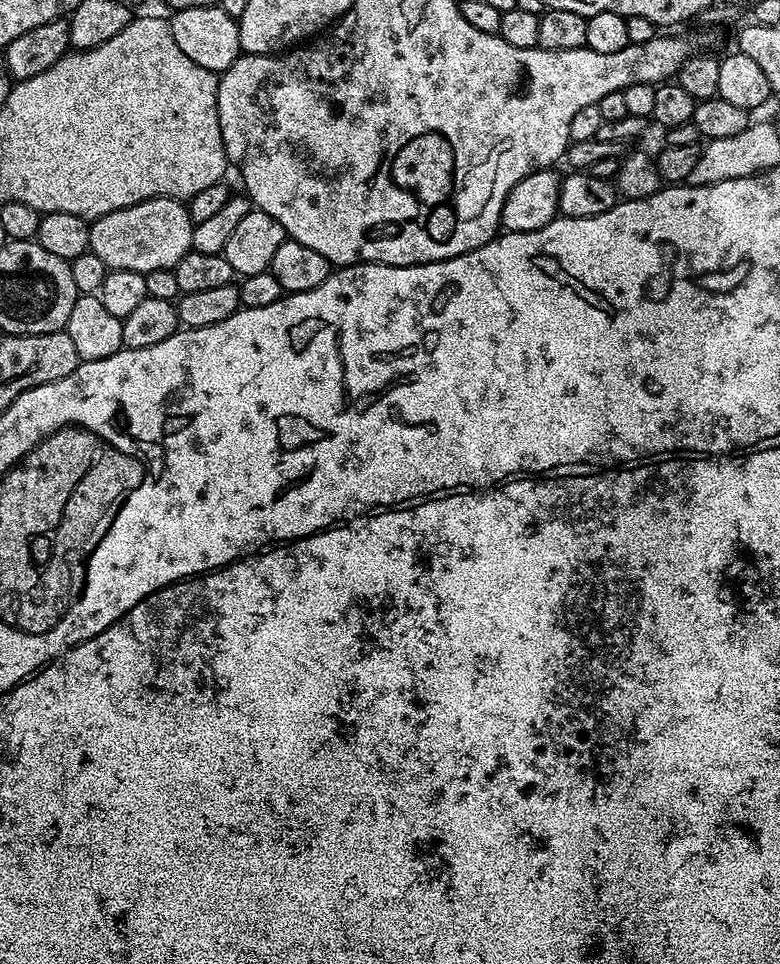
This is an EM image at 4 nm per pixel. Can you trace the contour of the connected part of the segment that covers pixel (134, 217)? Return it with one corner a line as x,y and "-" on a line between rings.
159,196
91,221
88,246
94,255
102,258
109,270
121,268
146,273
163,268
175,269
176,263
192,251
193,227
188,209
181,201

